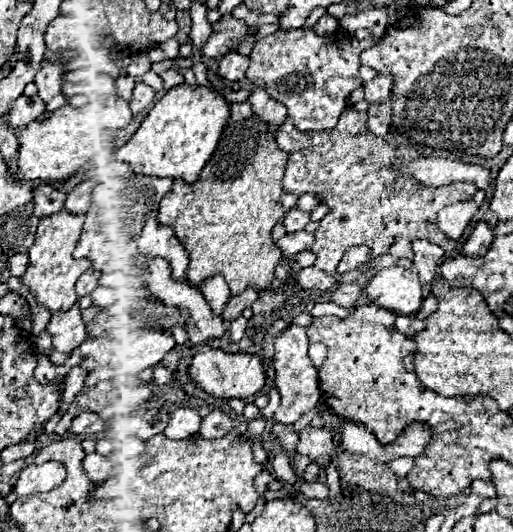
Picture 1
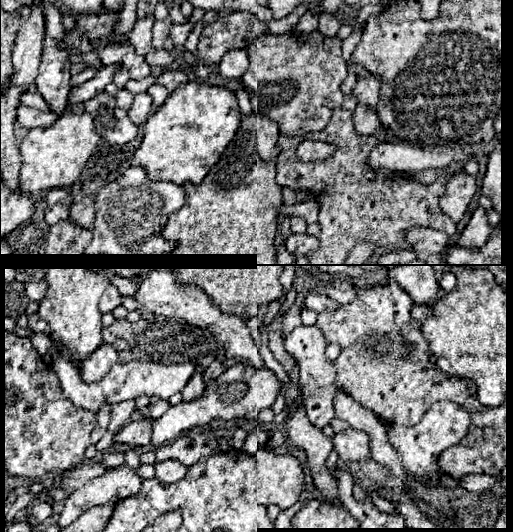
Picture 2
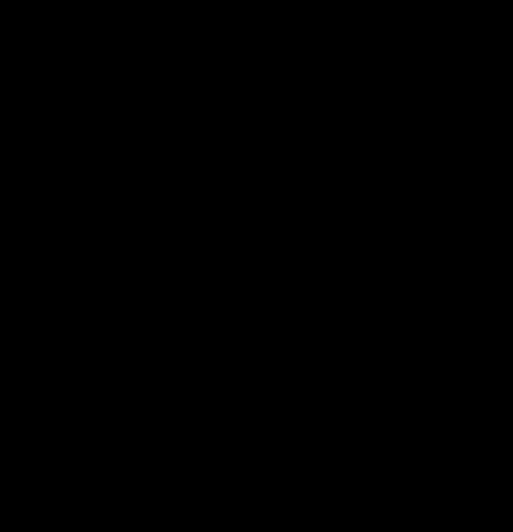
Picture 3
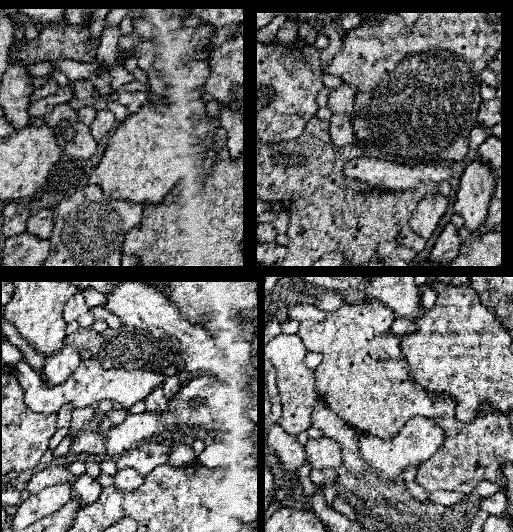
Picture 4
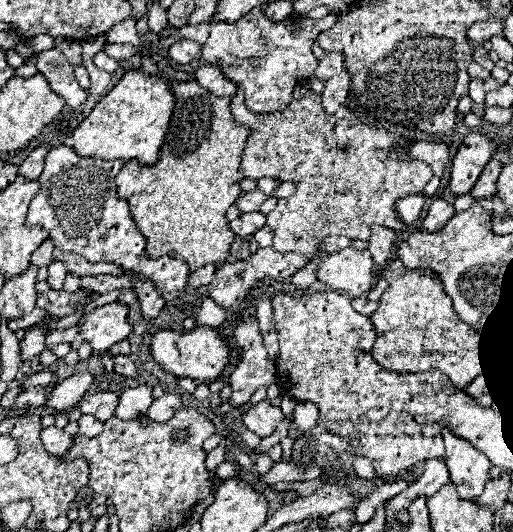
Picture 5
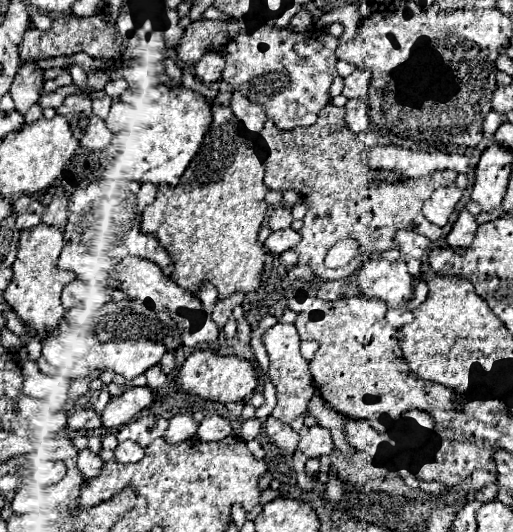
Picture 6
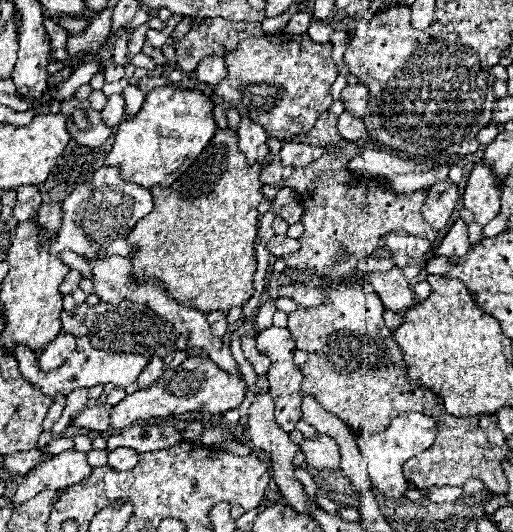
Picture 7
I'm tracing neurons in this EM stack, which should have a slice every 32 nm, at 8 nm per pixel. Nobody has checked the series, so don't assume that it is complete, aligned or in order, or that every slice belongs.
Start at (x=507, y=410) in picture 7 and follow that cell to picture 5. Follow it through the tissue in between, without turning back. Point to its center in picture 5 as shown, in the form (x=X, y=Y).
(x=480, y=390)

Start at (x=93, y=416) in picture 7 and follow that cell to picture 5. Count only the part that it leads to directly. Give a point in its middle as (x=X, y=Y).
(x=34, y=397)

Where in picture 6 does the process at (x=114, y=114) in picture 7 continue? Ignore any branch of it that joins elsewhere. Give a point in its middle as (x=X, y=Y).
(x=121, y=112)

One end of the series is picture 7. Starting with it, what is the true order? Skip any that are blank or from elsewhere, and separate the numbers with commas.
7, 2, 4, 6, 1, 5

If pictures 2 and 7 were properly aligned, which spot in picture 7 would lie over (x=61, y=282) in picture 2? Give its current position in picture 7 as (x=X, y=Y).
(x=24, y=265)

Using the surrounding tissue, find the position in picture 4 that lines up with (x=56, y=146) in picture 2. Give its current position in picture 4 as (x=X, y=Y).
(x=15, y=159)

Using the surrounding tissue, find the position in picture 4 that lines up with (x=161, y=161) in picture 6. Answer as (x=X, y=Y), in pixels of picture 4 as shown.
(x=146, y=181)

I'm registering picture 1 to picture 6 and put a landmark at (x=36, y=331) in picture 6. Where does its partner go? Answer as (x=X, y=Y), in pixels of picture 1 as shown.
(x=48, y=318)

